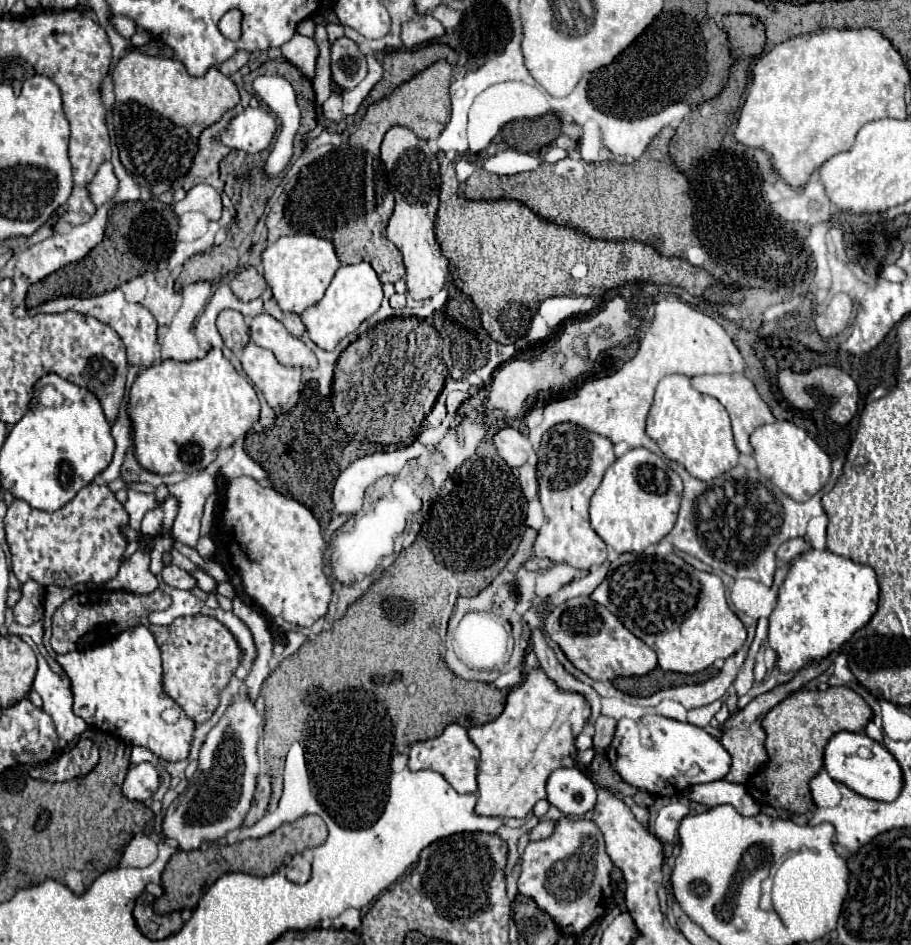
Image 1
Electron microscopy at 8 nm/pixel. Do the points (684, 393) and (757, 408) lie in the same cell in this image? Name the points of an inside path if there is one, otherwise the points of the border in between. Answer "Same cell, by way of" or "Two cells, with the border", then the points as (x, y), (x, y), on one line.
Two cells, with the border (691, 378), (691, 383), (697, 391), (715, 397), (727, 409), (731, 420), (735, 445), (742, 456)

